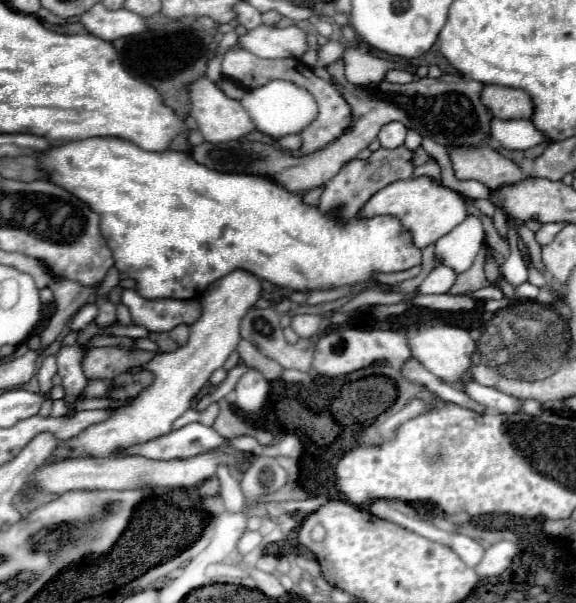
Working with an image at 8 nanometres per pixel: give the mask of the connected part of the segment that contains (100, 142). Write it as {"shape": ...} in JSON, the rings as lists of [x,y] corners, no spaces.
{"shape":[[[93,137],[93,139],[83,139],[83,141],[71,141],[67,145],[49,149],[47,153],[41,155],[41,167],[51,173],[51,181],[57,185],[65,187],[69,193],[85,201],[103,221],[103,237],[113,251],[115,259],[115,269],[129,275],[131,279],[137,281],[137,293],[145,299],[185,299],[185,287],[193,283],[197,291],[205,291],[215,279],[225,277],[225,273],[231,273],[233,269],[245,269],[253,273],[259,279],[265,279],[273,285],[291,289],[291,291],[325,291],[325,289],[339,289],[347,285],[357,285],[365,281],[373,281],[375,273],[395,273],[395,271],[405,271],[409,267],[415,267],[421,263],[421,249],[413,245],[413,235],[409,229],[401,225],[397,217],[389,215],[377,215],[377,217],[355,217],[353,221],[343,221],[341,209],[331,209],[331,211],[321,211],[319,207],[311,207],[303,201],[301,193],[289,193],[283,185],[277,185],[273,177],[253,177],[253,173],[217,173],[217,169],[205,169],[205,165],[197,165],[189,153],[183,151],[143,151],[137,145],[115,139],[115,137]]]}

